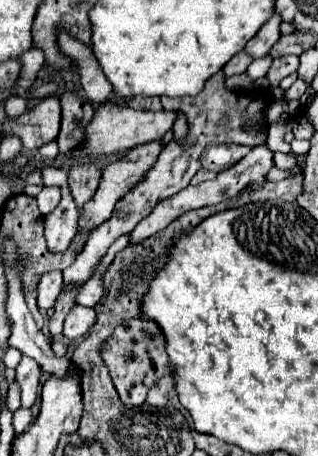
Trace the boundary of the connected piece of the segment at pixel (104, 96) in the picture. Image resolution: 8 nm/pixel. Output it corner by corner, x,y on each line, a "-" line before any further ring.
60,35
60,49
64,49
64,55
72,55
72,59
76,59
84,93
92,103
100,105
114,95
112,83
106,79
100,63
88,47
70,35

